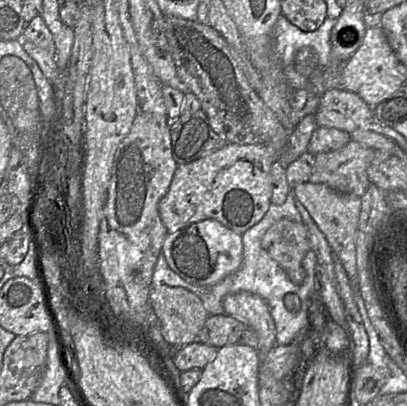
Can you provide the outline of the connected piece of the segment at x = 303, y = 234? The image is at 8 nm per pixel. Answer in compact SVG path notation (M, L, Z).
M278 220L264 234L261 246L285 271L290 281L301 285L306 278L303 260L311 251L309 231L303 222Z

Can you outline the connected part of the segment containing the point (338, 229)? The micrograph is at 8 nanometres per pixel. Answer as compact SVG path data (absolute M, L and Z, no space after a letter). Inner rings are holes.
M303 183L293 189L299 201L310 213L314 222L324 234L333 253L342 263L349 280L357 278L357 226L361 210L361 197L342 194L325 184Z

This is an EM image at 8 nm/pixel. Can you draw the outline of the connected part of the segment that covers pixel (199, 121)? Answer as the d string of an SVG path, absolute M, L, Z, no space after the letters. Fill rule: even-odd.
M199 110L193 114L181 114L177 119L168 122L171 137L172 154L178 165L188 164L209 155L228 144L228 141L218 135L209 125L207 115Z

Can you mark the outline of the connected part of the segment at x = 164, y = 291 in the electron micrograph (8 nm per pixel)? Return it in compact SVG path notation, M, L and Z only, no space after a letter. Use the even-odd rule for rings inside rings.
M160 286L151 290L150 301L167 343L183 347L198 342L198 335L209 314L197 295L182 287Z

